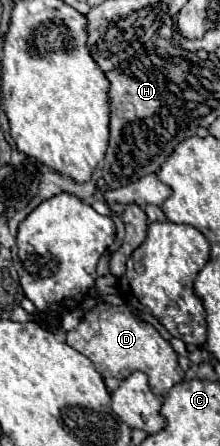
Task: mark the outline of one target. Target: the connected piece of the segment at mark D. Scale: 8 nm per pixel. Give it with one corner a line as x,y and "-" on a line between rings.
97,304
93,310
85,312
77,328
67,332
65,342
85,354
103,378
125,380
131,372
141,370
147,374
155,396
161,398
165,398
167,392
185,378
185,372
177,360
177,352
171,348
171,344
151,324
137,320
127,304

